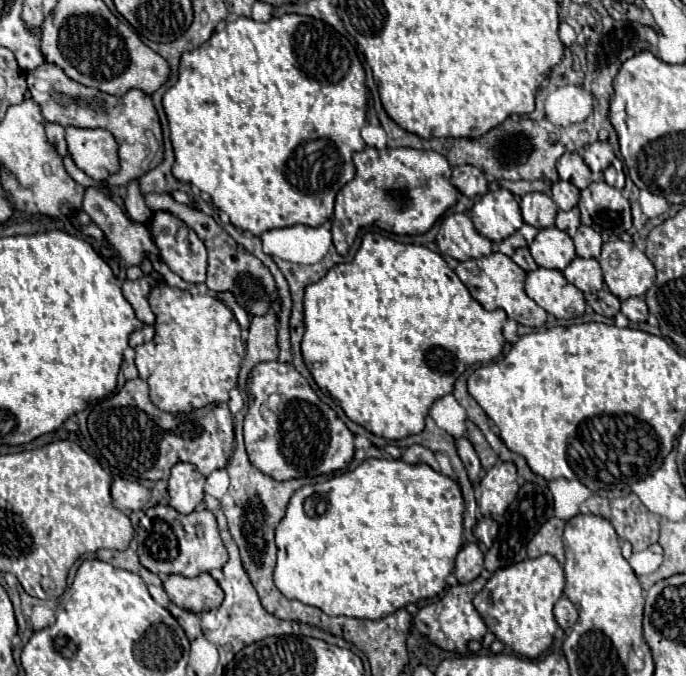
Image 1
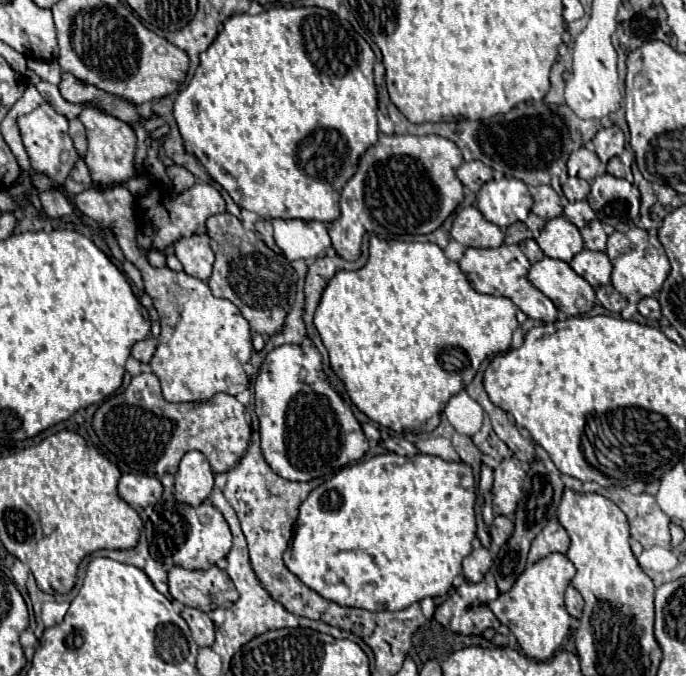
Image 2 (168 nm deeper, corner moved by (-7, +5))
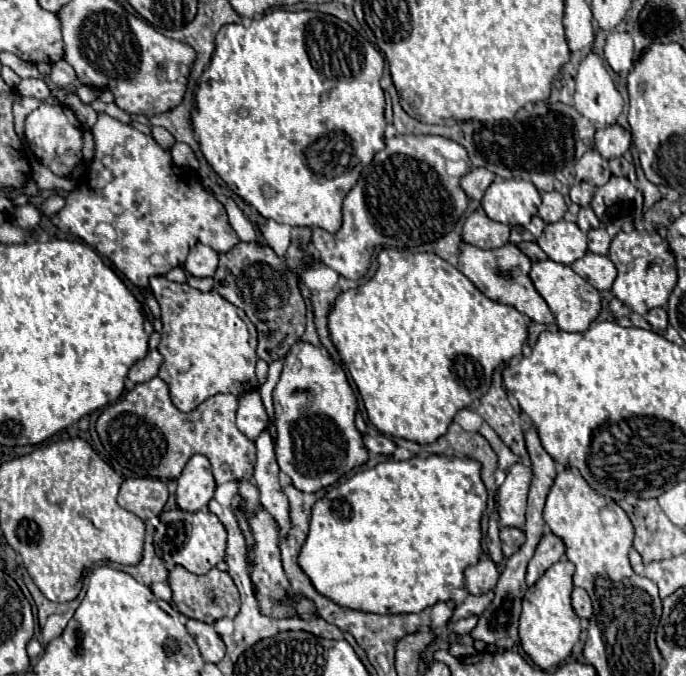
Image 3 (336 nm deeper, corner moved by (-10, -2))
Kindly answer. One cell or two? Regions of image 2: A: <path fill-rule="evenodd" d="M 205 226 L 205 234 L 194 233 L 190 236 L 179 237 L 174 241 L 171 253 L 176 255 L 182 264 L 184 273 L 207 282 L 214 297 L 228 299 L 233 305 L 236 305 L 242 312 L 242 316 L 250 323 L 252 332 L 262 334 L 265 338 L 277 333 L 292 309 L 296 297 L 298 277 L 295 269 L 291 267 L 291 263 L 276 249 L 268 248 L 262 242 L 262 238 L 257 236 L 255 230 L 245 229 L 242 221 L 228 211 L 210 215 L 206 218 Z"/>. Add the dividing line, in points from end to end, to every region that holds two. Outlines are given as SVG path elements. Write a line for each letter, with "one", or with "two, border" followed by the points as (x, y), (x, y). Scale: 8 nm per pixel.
A: two, border (205, 234), (209, 239), (209, 246), (214, 255), (212, 270), (207, 281)

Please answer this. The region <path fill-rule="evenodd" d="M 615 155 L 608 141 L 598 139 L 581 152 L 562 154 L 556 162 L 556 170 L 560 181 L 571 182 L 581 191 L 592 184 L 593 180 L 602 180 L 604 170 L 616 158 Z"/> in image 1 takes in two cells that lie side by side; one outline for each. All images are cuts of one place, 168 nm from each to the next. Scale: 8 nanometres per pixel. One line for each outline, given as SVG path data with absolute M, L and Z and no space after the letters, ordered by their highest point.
M597 140L581 151L585 165L589 166L594 181L602 180L603 172L616 158L615 152L608 141Z
M581 152L562 154L556 162L556 170L560 181L571 182L579 191L592 184L592 172L589 166L585 165Z

